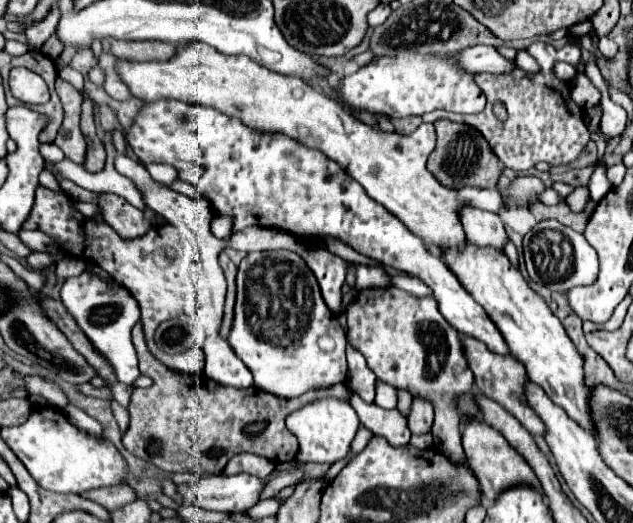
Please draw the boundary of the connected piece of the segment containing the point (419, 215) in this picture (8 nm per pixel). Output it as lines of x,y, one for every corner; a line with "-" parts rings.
184,44
178,48
176,56
168,62
126,62
118,60
118,74
128,84
130,92
140,98
142,102
156,102
156,100
180,100
188,104
202,104
210,106
230,118
240,118
250,130
264,132
264,134
284,134
296,140
304,148
320,150
326,158
340,164
364,190
370,198
380,202
388,208
394,216
398,216
410,232
422,238
428,250
448,250
448,248
462,248
466,244
466,232
460,222
460,212
464,206
482,208
502,212
502,198
498,190
480,190
480,188
462,188
450,190
442,186
426,168
426,158
434,150
434,126
420,124
416,132
404,136
398,132
382,132
374,126
368,126
348,114
338,102
330,100
326,94
304,82
302,78
290,78
278,72
270,72
258,64
254,64
248,56
226,56
218,50
210,48
208,44

